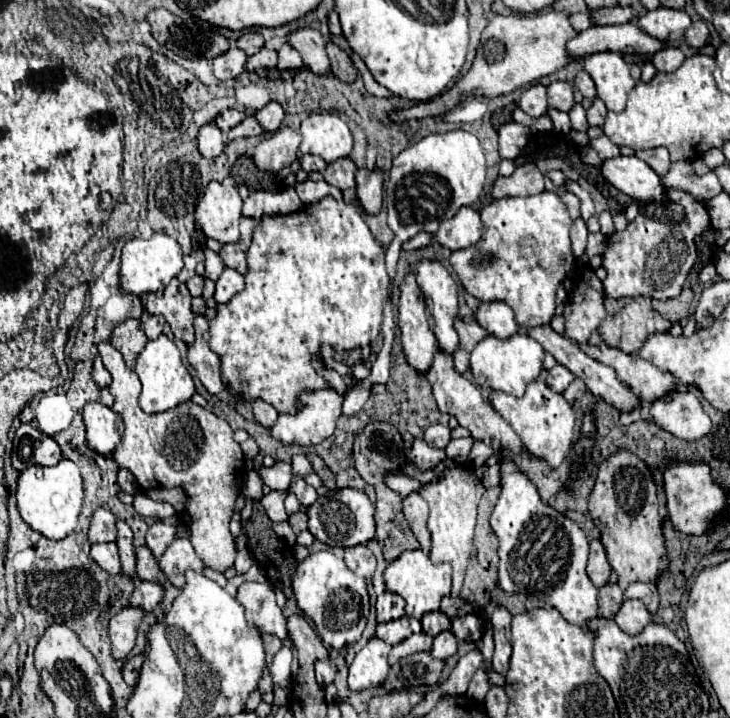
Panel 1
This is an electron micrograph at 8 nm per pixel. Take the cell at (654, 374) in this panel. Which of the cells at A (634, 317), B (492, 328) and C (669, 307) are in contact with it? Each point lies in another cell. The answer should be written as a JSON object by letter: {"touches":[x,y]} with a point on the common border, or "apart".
{"A":{"touches":[619,348]},"B":"apart","C":"apart"}

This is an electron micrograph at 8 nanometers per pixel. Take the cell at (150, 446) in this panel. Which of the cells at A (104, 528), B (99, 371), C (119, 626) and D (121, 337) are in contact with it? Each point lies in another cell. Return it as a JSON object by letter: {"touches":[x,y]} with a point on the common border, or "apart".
{"A":"apart","B":{"touches":[107,369]},"C":"apart","D":{"touches":[122,356]}}

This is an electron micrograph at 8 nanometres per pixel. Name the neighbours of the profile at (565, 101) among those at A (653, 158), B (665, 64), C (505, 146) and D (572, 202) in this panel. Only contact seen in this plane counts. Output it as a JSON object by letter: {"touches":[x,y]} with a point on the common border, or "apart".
{"A":"apart","B":"apart","C":"apart","D":"apart"}

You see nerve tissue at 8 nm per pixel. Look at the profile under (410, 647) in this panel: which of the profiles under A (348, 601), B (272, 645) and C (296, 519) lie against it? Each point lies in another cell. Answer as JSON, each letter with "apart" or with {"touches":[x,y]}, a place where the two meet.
{"A":"apart","B":"apart","C":"apart"}

